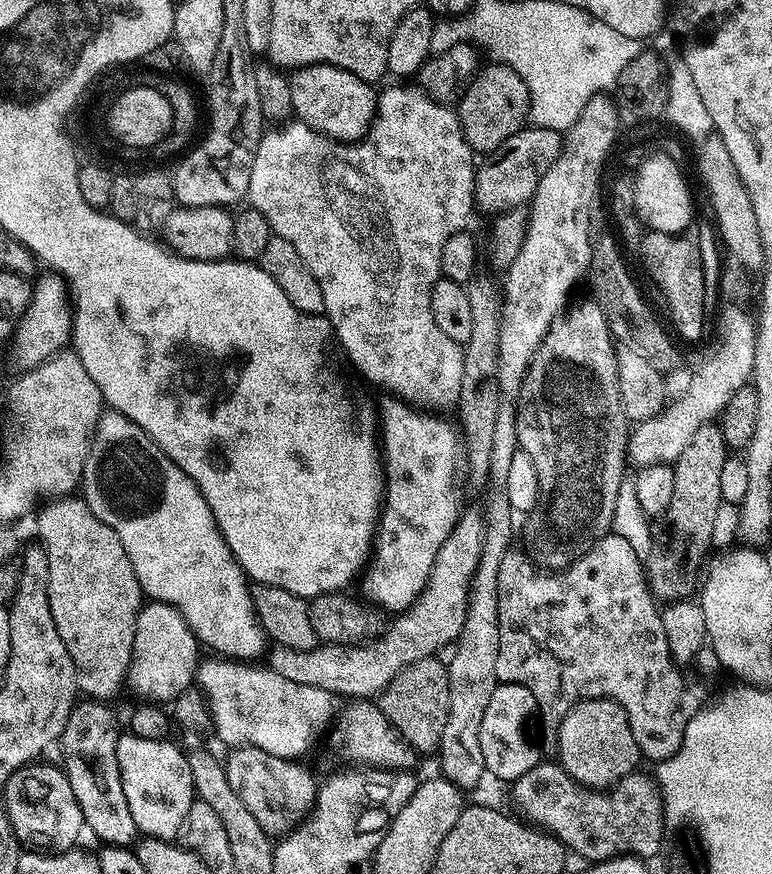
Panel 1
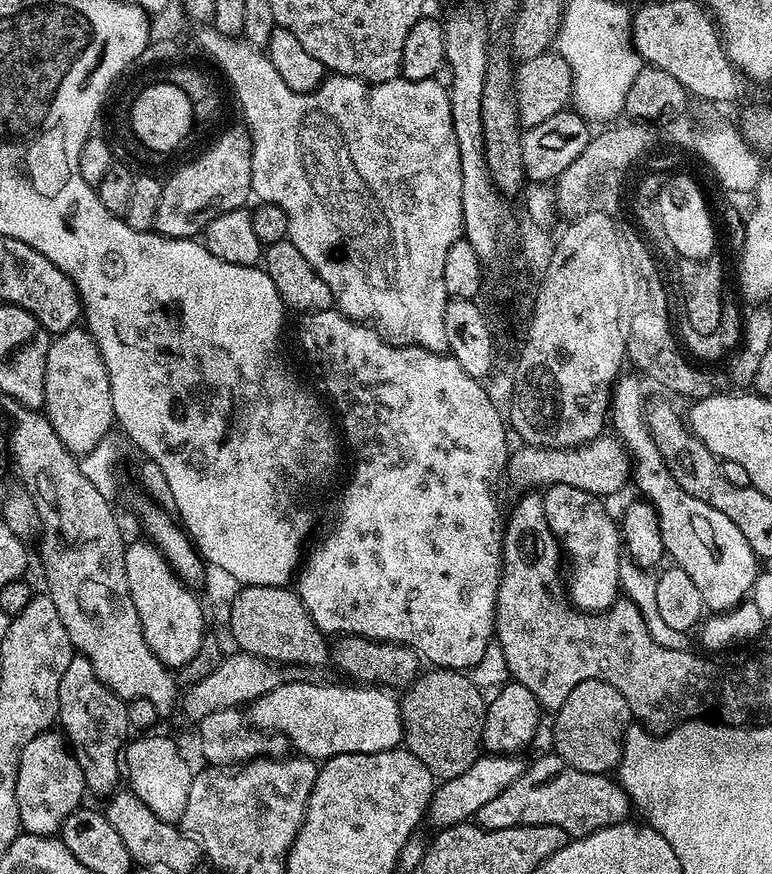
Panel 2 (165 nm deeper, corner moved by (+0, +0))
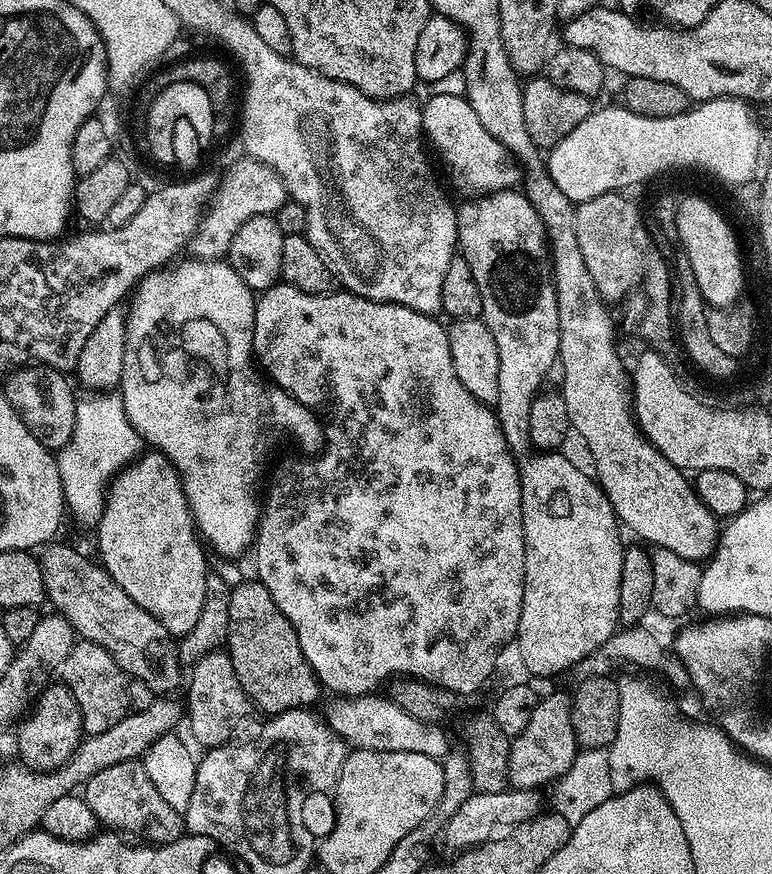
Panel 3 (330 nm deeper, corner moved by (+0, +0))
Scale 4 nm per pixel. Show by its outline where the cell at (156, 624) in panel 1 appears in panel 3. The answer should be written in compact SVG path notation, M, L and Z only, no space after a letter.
M148 450L129 464L111 483L106 492L100 529L99 563L143 610L162 622L172 637L185 636L194 630L198 614L202 614L202 602L206 598L206 582L210 575L208 560L204 557L205 545L188 511L188 499L180 481L180 473L161 452Z

